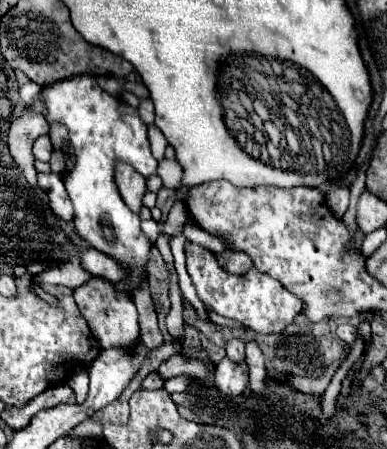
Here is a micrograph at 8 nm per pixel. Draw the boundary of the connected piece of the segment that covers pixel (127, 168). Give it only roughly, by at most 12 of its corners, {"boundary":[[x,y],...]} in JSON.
{"boundary":[[115,165],[115,181],[125,205],[141,209],[145,177],[131,165]]}

